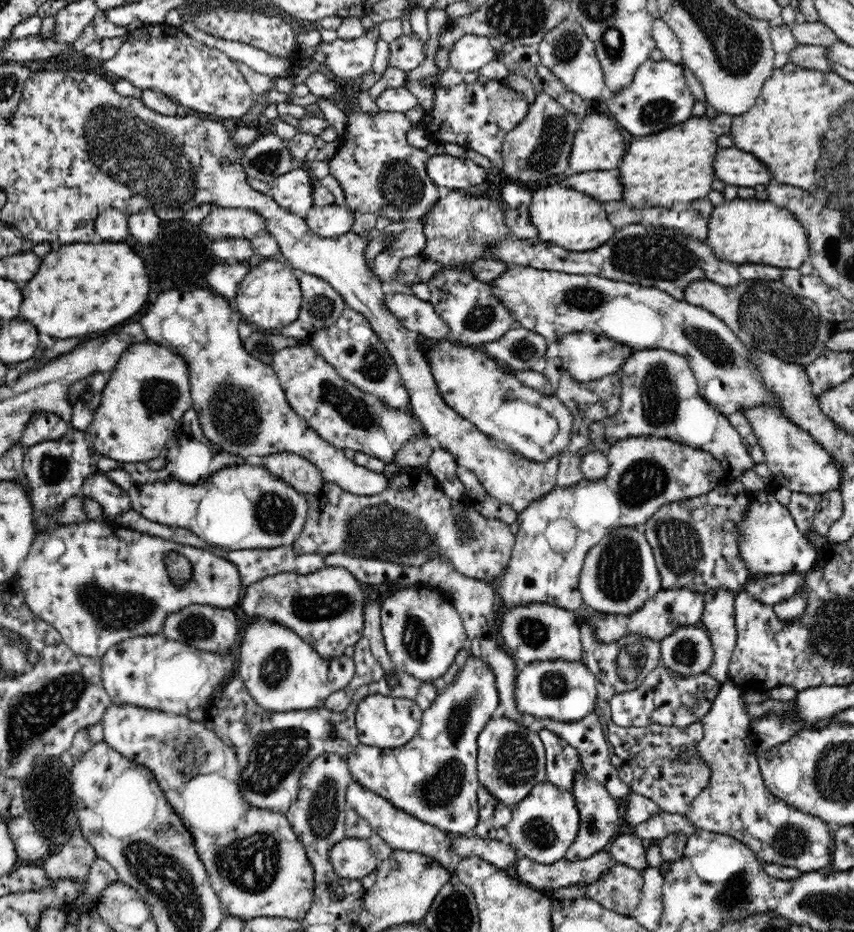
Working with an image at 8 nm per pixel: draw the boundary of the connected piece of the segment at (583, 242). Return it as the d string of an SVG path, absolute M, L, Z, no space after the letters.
M561 179L552 180L532 193L528 213L532 224L538 229L540 240L552 242L566 250L584 252L594 250L612 238L615 228L612 227L600 200L574 190Z

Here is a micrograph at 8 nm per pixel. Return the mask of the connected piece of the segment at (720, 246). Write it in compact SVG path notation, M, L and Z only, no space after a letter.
M741 199L726 202L713 208L710 224L708 224L707 245L720 260L727 260L735 266L738 264L762 264L776 268L798 269L809 258L809 244L806 229L800 225L798 218L788 208L780 208L770 200Z

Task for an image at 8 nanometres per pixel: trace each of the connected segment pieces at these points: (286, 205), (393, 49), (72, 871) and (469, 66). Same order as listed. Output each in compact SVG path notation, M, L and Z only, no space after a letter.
M299 165L270 182L272 198L280 207L305 219L313 205L312 175Z
M415 32L402 33L388 44L390 47L389 65L400 70L418 68L426 58L425 42Z
M76 828L74 836L68 840L59 853L50 855L44 862L43 869L54 880L76 881L84 883L91 867L97 859L94 847Z
M466 34L450 48L450 67L460 73L476 72L500 53L492 48L489 37Z

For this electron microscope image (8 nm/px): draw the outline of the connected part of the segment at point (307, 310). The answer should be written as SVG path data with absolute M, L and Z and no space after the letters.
M294 270L302 289L302 308L298 318L279 329L278 335L295 338L299 345L310 344L312 337L323 328L332 326L346 306L345 300L325 280Z

